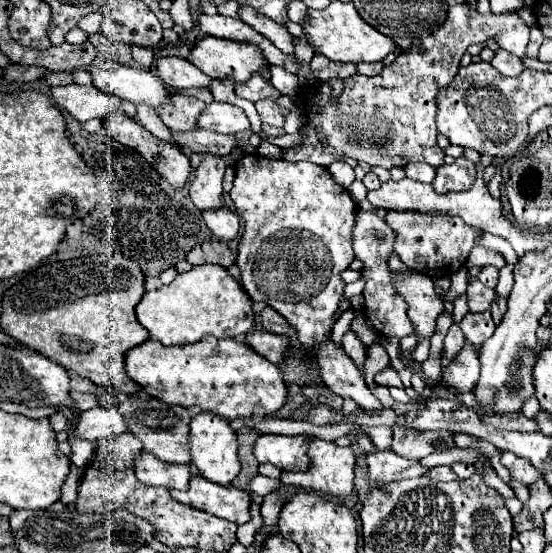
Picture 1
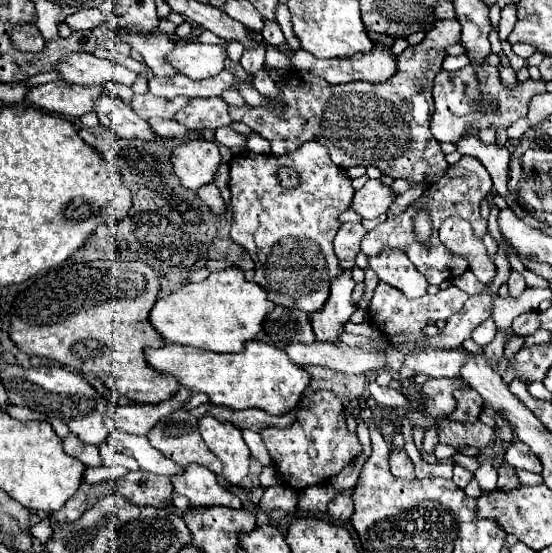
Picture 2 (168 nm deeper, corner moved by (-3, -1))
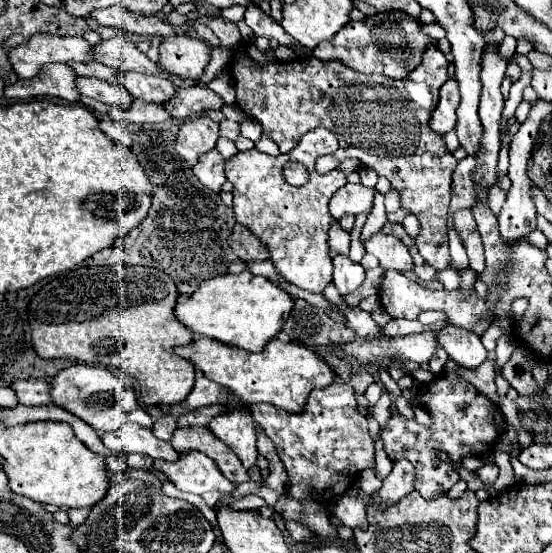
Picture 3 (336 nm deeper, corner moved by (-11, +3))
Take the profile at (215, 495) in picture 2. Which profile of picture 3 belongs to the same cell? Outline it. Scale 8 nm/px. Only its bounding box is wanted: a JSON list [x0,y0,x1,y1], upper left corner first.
[154,451,236,495]

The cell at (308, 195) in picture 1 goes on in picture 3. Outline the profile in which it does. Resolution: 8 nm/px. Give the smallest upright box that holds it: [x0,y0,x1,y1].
[226,127,346,293]

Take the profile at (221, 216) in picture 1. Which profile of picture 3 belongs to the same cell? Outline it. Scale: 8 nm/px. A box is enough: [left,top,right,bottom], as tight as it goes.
[192,149,226,193]

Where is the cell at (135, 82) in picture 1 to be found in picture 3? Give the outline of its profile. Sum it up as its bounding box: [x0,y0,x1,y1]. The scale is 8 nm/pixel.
[8,33,92,79]

